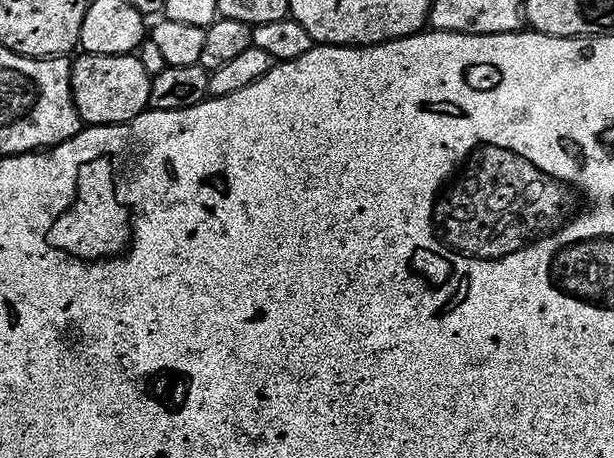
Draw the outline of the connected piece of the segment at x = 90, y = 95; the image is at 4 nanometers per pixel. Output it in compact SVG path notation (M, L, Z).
M82 52L81 57L73 57L69 70L69 86L73 102L77 108L82 122L86 126L90 125L121 125L125 121L130 121L144 113L149 108L149 92L151 83L150 74L143 67L136 55L133 53L120 53L119 55L99 55L98 53Z

